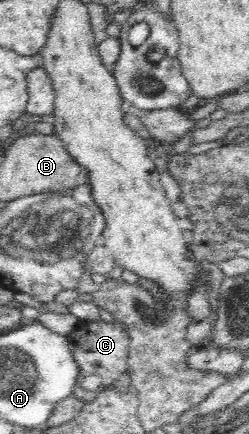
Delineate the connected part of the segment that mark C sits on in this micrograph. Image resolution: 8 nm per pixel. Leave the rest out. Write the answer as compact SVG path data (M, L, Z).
M101 319L99 321L80 321L76 329L66 335L66 339L80 369L80 378L74 394L81 403L93 403L97 396L100 396L100 389L95 392L87 392L81 388L81 382L88 375L99 375L103 379L103 389L107 389L128 372L130 338L122 322L107 323Z

